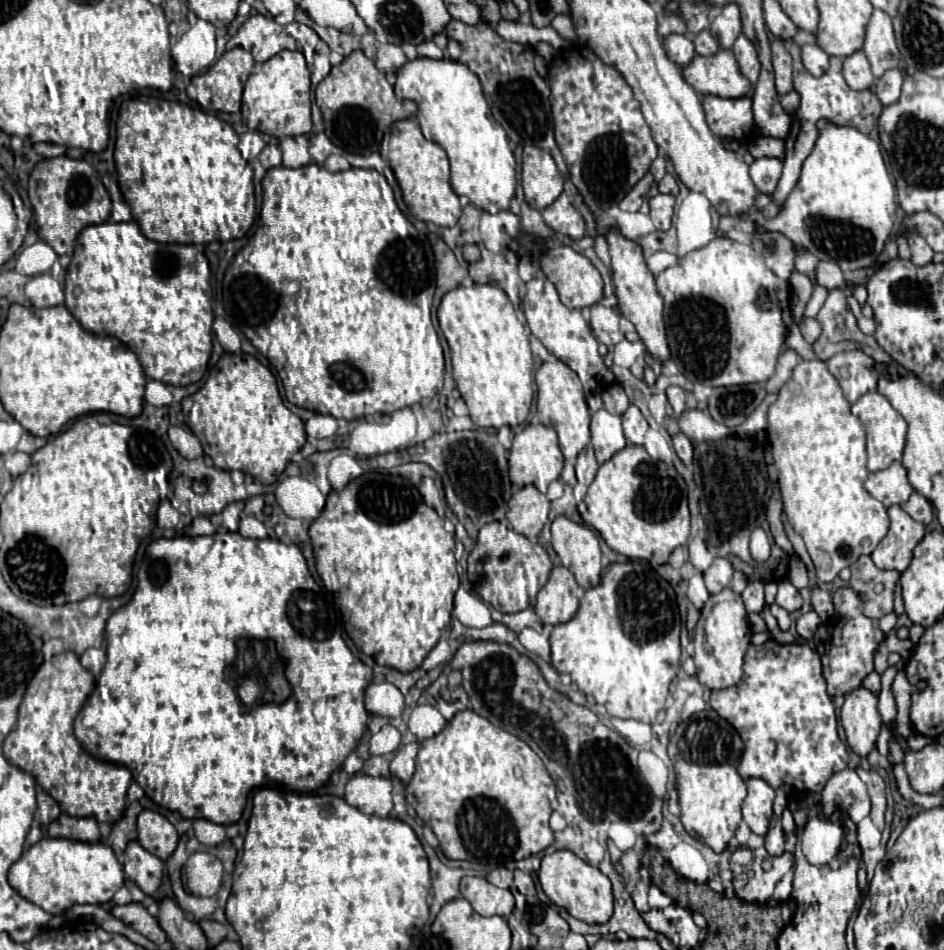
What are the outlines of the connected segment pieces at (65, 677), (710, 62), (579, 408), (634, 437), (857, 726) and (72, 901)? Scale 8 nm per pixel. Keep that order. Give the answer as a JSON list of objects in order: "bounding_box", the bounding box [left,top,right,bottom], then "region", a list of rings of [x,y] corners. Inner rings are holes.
[{"bounding_box":[4,652,132,822],"region":[[[62,652],[44,660],[18,708],[18,724],[4,742],[6,760],[32,774],[36,782],[70,816],[88,816],[98,822],[116,822],[124,812],[124,796],[132,782],[128,768],[92,758],[74,736],[74,718],[94,688],[94,676],[82,668],[74,652]]]},{"bounding_box":[682,50,752,98],"region":[[[720,50],[714,56],[696,56],[690,66],[682,70],[686,82],[702,94],[720,98],[744,98],[750,96],[752,84],[740,72],[740,66],[732,50]]]},{"bounding_box":[536,360,590,460],"region":[[[548,360],[540,366],[536,372],[536,386],[538,386],[538,398],[536,398],[536,408],[538,408],[538,418],[544,426],[550,426],[558,432],[560,440],[560,450],[564,458],[574,460],[578,452],[590,444],[590,410],[584,400],[584,390],[578,374],[570,370],[562,360]]]},{"bounding_box":[622,404,648,444],"region":[[[630,404],[630,408],[622,414],[622,426],[624,426],[628,444],[644,444],[644,434],[648,430],[648,422],[644,420],[644,416],[640,414],[640,410],[634,404]]]},{"bounding_box":[840,688,882,758],"region":[[[860,688],[846,696],[846,702],[840,710],[840,722],[844,726],[848,746],[860,758],[866,758],[872,752],[882,728],[882,718],[876,704],[878,698],[866,688]]]},{"bounding_box":[8,838,124,914],"region":[[[42,838],[30,846],[8,870],[10,886],[50,914],[62,914],[76,904],[106,904],[124,884],[124,870],[114,850],[104,844],[86,844],[66,838]]]}]

